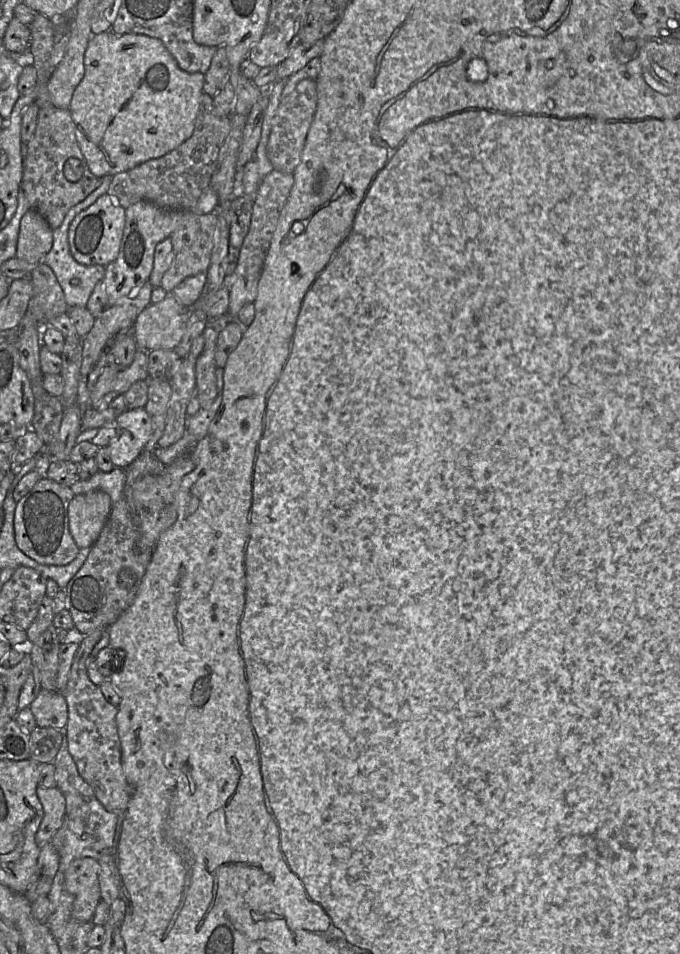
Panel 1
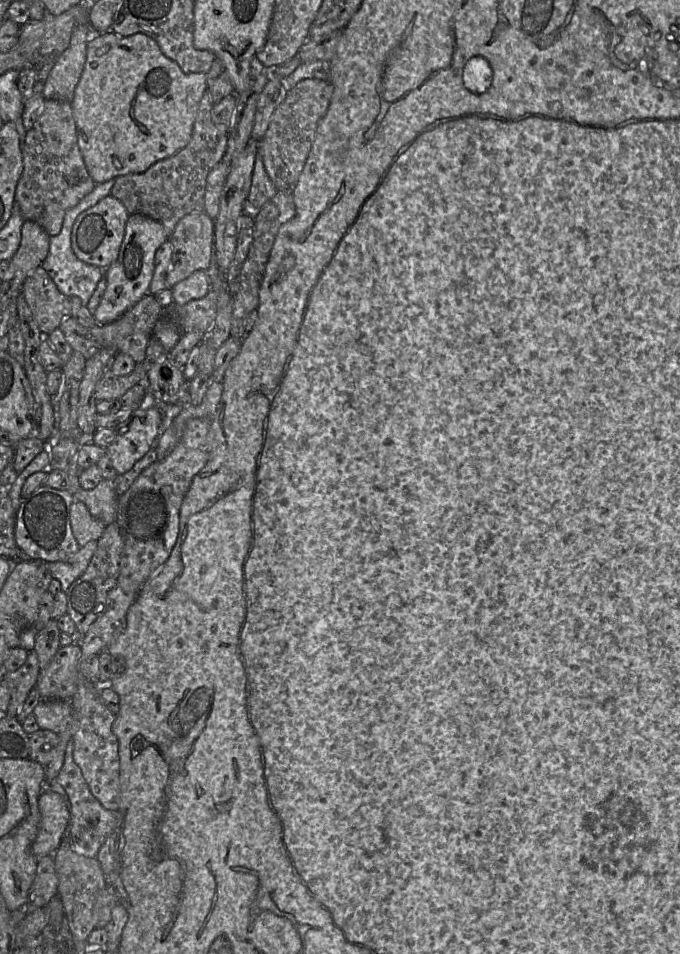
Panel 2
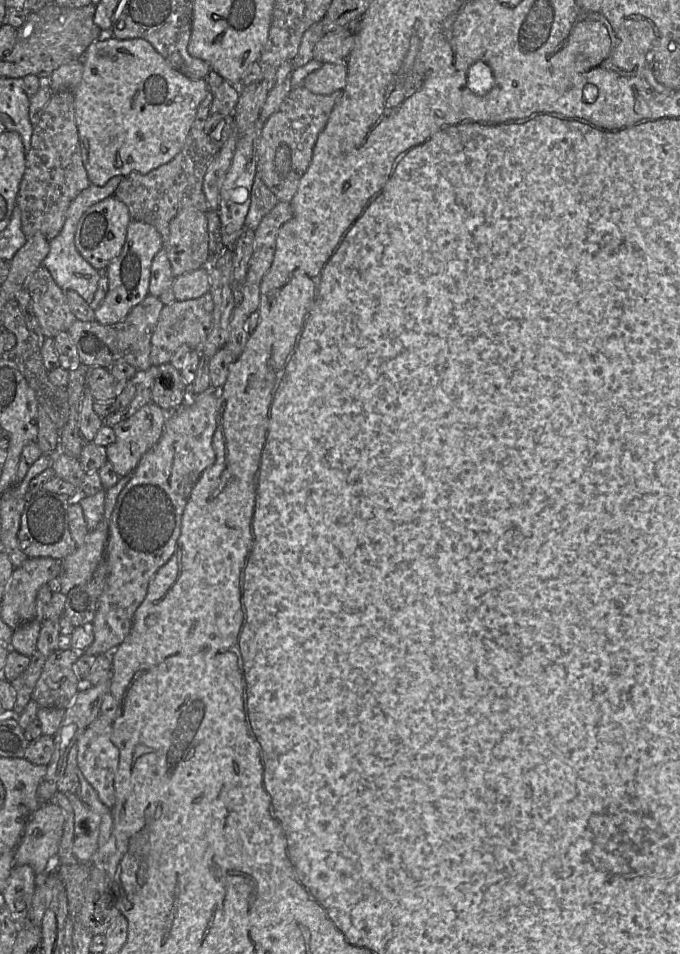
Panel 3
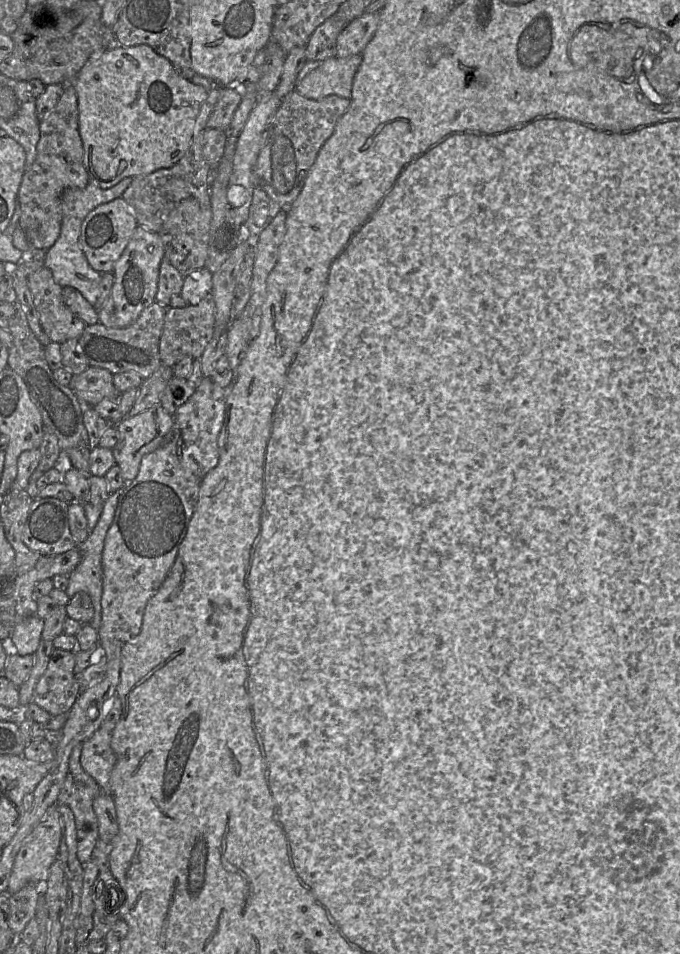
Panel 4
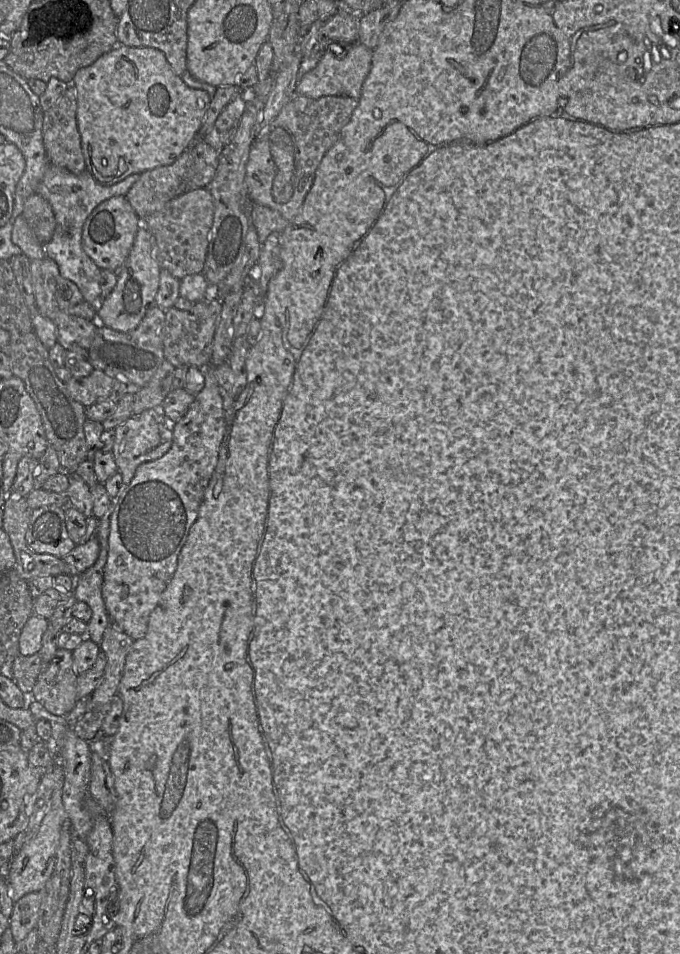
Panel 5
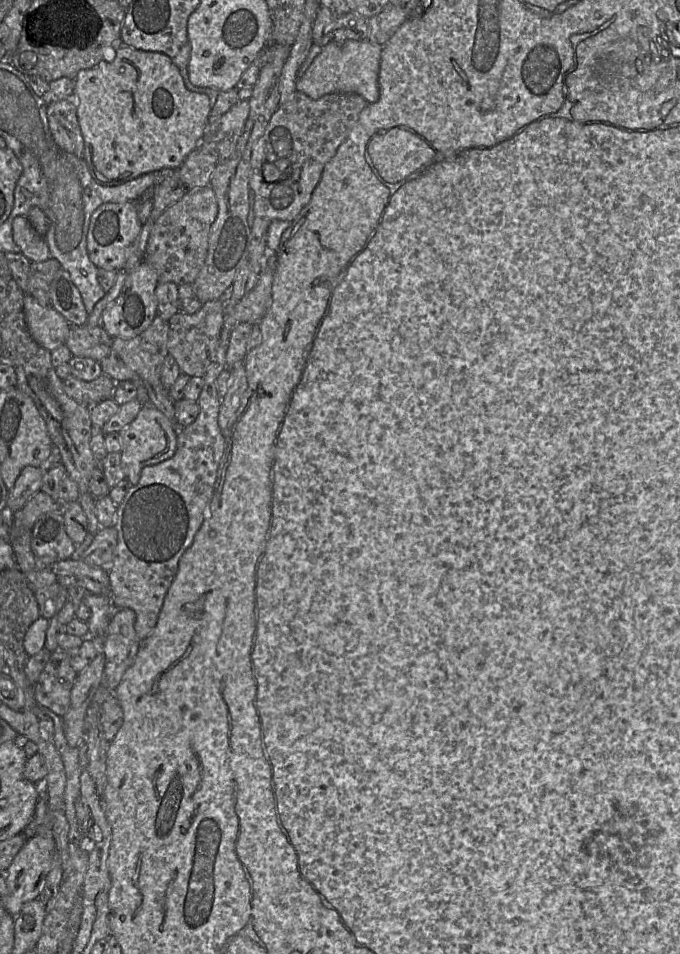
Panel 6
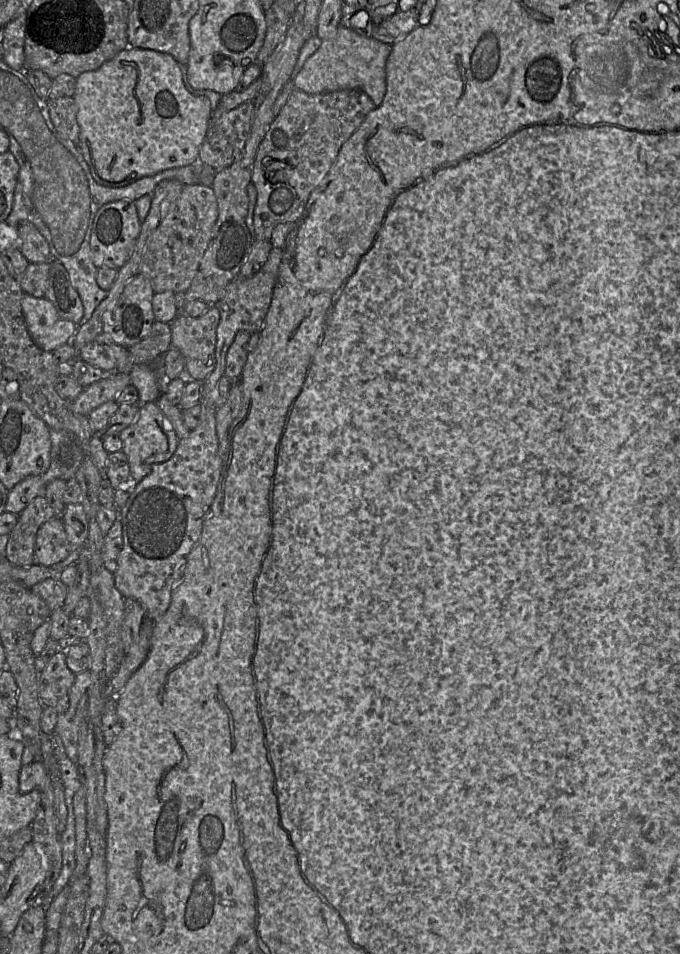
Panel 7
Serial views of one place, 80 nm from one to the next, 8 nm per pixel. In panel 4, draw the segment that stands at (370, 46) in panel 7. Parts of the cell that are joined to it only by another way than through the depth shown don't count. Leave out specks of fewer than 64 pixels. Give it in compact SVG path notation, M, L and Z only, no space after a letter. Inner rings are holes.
M361 54L344 58L329 57L296 83L295 90L311 99L322 99L330 95L350 99L353 79L361 61Z

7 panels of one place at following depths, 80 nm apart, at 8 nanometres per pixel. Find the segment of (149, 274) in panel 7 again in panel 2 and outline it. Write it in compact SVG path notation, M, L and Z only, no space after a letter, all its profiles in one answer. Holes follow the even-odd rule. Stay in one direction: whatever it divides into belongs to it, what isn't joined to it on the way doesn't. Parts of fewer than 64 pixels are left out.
M195 211L182 217L168 240L172 244L172 257L166 275L168 288L186 279L195 271L207 271L211 264L214 244L214 222L205 211Z

